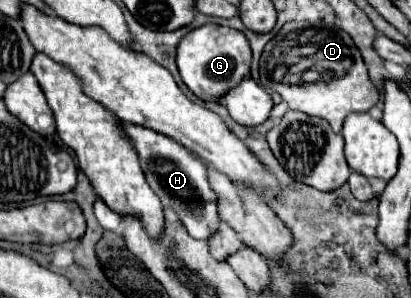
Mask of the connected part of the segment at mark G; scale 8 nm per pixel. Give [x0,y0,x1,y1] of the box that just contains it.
[177,25,251,101]

